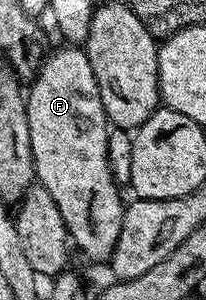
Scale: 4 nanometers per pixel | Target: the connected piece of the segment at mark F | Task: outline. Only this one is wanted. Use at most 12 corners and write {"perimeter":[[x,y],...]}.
{"perimeter":[[84,48],[42,60],[25,110],[36,180],[72,244],[113,255],[125,205]]}

